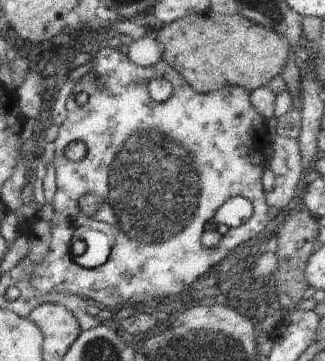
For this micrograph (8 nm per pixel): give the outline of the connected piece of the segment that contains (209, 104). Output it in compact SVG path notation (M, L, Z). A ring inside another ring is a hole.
M106 46L97 47L93 53L95 59L92 70L86 74L82 79L78 79L74 84L74 92L68 97L66 101L67 116L62 125L59 126L57 137L54 141L55 146L55 157L53 163L55 164L56 173L56 193L54 196L54 201L52 203L54 213L53 218L50 223L51 225L51 235L52 240L50 243L50 250L46 253L43 261L35 267L33 276L31 277L31 285L40 292L49 293L52 291L56 292L67 292L73 295L78 295L84 297L86 300L93 304L101 306L101 308L107 308L111 311L116 311L118 308L123 306L132 305L138 308L140 303L140 308L144 306L144 300L150 298L156 298L158 296L169 297L171 300L179 297L179 292L184 288L188 288L195 280L207 274L210 268L214 268L218 262L227 258L228 254L238 248L240 244L244 244L250 238L254 238L257 234L260 234L262 230L268 224L270 218L268 217L268 209L265 194L266 191L262 189L262 176L265 171L265 149L269 146L266 144L266 124L267 121L263 116L260 116L253 104L249 99L249 92L244 90L242 87L224 87L217 91L212 91L206 94L197 93L187 82L186 79L175 69L168 64L164 59L160 60L154 64L154 66L141 67L134 64L124 53L118 51L118 49ZM96 78L102 78L104 80L104 88L102 90L98 89L94 85L94 80ZM156 78L166 78L170 84L172 84L172 95L166 101L154 101L150 94L148 93L148 83L150 80ZM86 92L88 94L88 102L84 106L79 106L76 103L76 93ZM70 142L84 142L86 144L86 155L80 161L69 160L66 155L64 155L64 150ZM86 194L96 195L96 198L102 198L102 205L96 212L96 215L92 217L93 220L99 220L110 224L114 228L114 243L111 248L111 253L109 254L108 260L97 267L87 269L79 264L76 264L73 260L73 253L71 252L71 245L73 244L73 234L75 230L87 224L90 217L82 213L82 210L78 207L78 200L81 196L86 196ZM234 197L242 197L250 201L253 206L253 213L248 222L245 222L239 227L227 227L225 228L222 240L220 244L214 248L206 248L202 244L202 233L206 230L206 227L212 224L213 216L218 212L218 209L222 204L224 204L228 199Z

